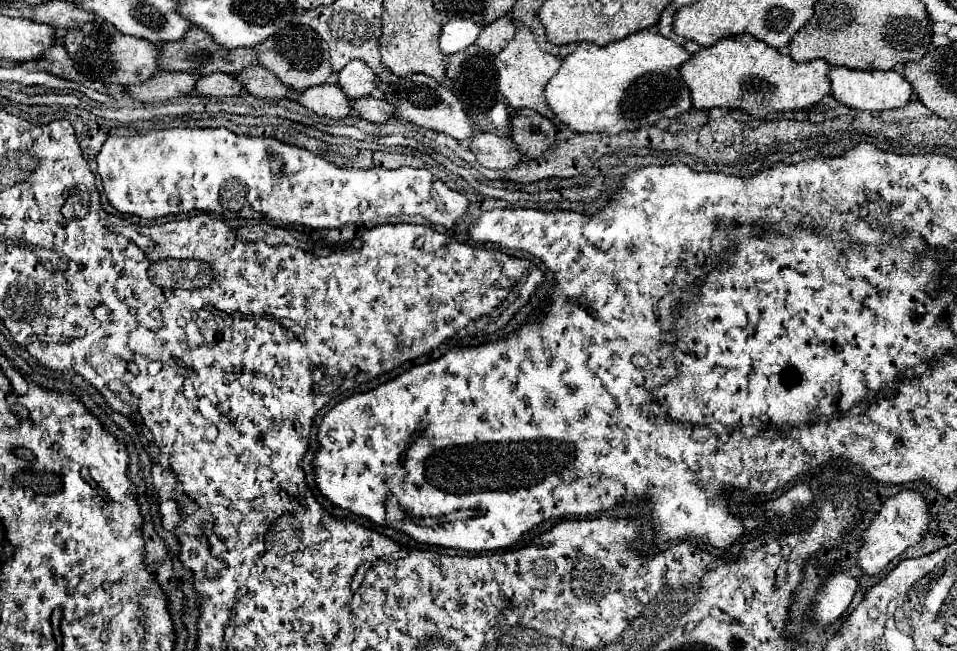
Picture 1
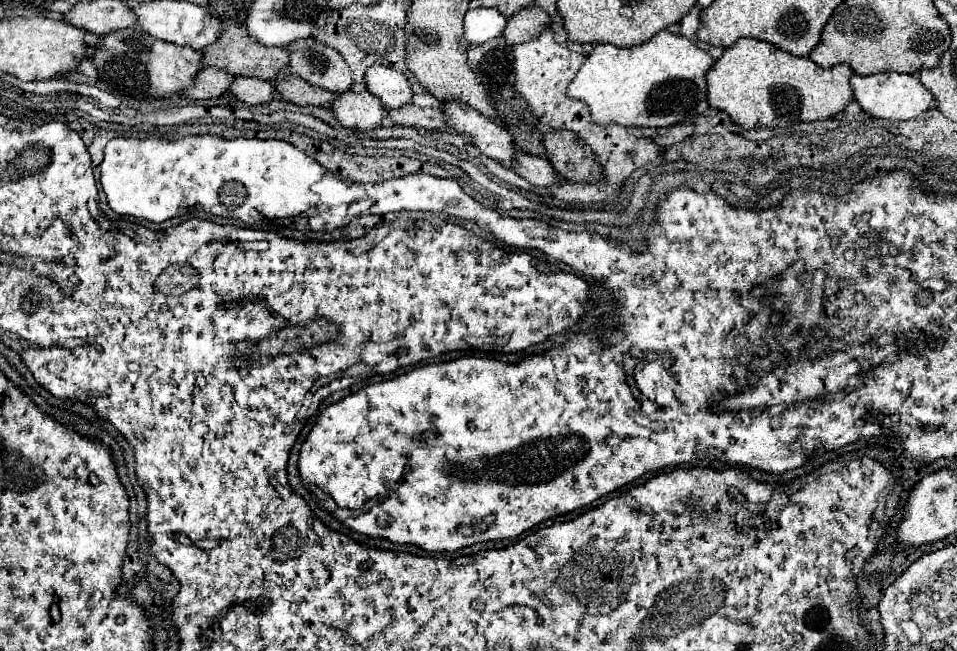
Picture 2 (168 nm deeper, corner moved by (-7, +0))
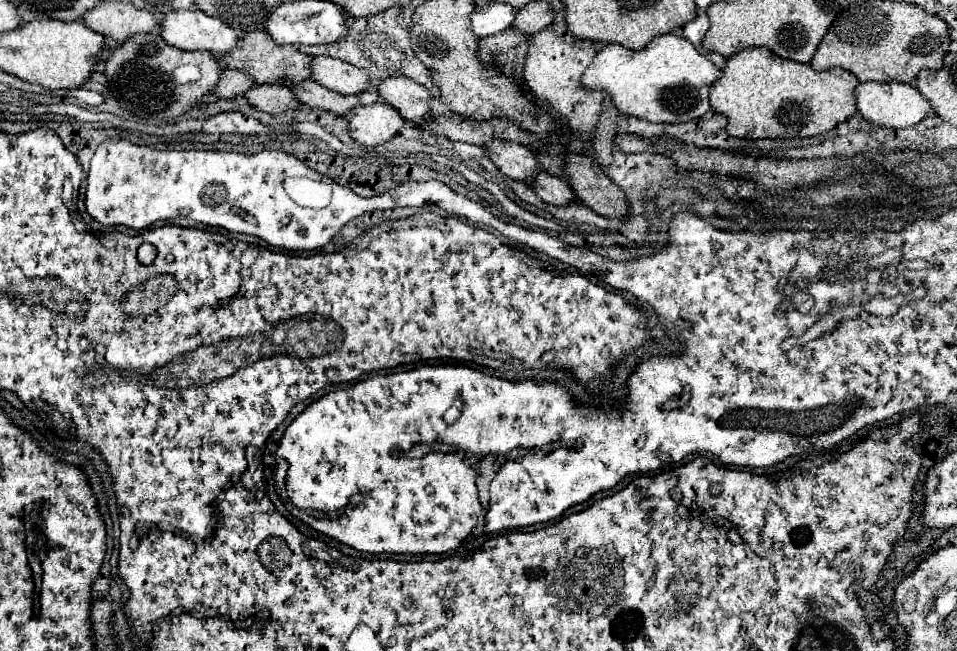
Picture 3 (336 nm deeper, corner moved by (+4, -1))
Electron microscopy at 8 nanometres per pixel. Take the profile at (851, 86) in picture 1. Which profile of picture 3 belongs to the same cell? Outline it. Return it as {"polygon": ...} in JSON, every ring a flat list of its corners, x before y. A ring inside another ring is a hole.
{"polygon":[[862,82,860,88,856,88,856,106,858,112,872,124,886,126,886,128,908,128,918,124,926,114,930,112,930,102,912,86,912,84,900,84,900,82]]}

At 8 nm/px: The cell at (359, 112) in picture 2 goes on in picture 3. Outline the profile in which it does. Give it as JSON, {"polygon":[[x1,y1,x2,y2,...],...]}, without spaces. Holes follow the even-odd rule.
{"polygon":[[390,104,360,106,360,110,352,110,346,118,352,138,362,146,386,144,400,132,402,126,406,126,406,120]]}

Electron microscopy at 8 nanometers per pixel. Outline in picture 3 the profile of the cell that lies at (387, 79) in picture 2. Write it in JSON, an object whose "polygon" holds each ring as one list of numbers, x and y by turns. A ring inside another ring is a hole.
{"polygon":[[386,78,386,82,380,82,380,96,388,104,396,106,396,110,400,110,404,118,416,126,430,116,432,94,418,82,408,78]]}

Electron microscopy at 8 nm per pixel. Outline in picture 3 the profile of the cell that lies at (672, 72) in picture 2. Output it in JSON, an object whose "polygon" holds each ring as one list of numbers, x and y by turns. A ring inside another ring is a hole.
{"polygon":[[666,34,654,38,640,52,632,52,622,44,606,44,584,72,584,86,610,94,616,108,626,116,678,124,700,118,710,110,708,92,720,76,722,70,698,54,690,40,678,34]]}

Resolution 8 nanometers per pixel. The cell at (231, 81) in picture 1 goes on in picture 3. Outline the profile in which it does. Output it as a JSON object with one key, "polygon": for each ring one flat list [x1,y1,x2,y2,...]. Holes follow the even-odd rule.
{"polygon":[[262,84,248,90,248,102,268,114,284,114,288,110,300,108,300,100,292,92,292,88,282,84]]}

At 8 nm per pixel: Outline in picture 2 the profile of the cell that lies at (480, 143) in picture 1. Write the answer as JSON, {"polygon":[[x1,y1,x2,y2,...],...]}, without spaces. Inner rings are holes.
{"polygon":[[517,151,515,157,511,159,511,169,533,185,545,187,545,185,553,185,555,181,559,181,551,163,545,157,537,157,531,153]]}

